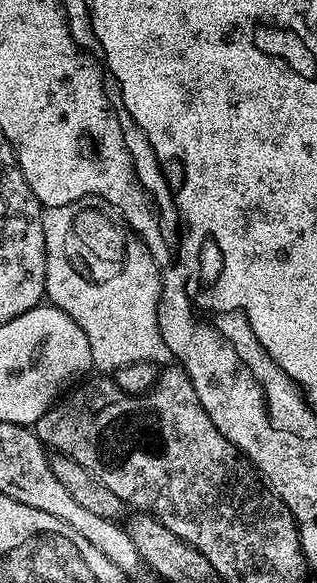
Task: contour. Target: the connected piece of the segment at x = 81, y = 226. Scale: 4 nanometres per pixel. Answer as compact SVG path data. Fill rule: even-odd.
M83 197L80 201L74 201L65 207L53 207L44 212L43 230L45 231L45 255L47 256L47 262L45 263L46 300L61 311L65 311L65 315L69 315L69 319L73 319L73 323L77 323L77 327L81 327L81 331L85 331L85 339L89 339L91 364L96 370L100 369L103 372L100 374L111 375L117 369L129 367L133 363L141 363L142 361L153 363L156 367L166 366L172 360L172 355L169 347L165 347L165 339L161 339L161 331L159 330L159 296L163 290L161 266L158 261L154 261L151 257L151 252L140 241L139 236L122 220L116 219L114 216L111 218L106 213L108 209L107 202L101 200L100 197Z

